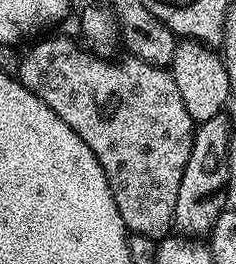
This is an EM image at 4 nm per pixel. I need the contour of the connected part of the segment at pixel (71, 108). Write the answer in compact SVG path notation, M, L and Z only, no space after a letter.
M70 37L37 41L27 53L21 54L16 74L18 80L25 89L32 91L32 95L36 95L36 99L52 107L52 111L56 111L56 115L60 115L60 119L64 119L64 123L68 123L68 127L88 143L108 179L112 199L116 199L116 211L120 211L120 219L124 219L127 230L155 239L167 236L174 223L176 195L180 191L184 163L188 163L188 155L192 151L196 128L184 107L184 99L180 99L176 79L172 79L169 68L161 69L129 55L123 56L123 61L110 61L114 59L87 51Z

